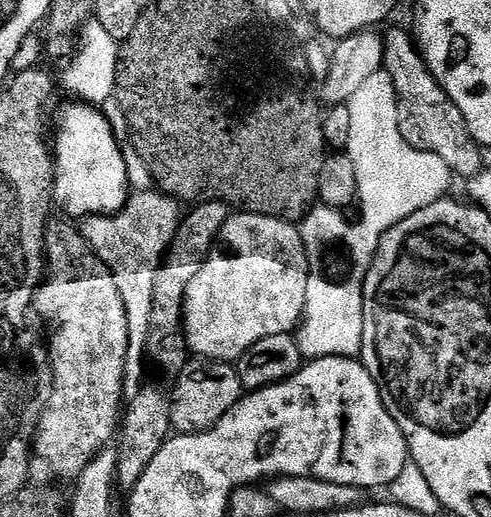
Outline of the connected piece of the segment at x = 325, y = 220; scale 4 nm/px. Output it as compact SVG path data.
M384 70L367 78L367 82L348 100L349 148L348 156L353 159L357 171L356 203L361 203L361 221L352 224L344 220L336 208L317 206L300 221L301 240L305 244L305 266L307 269L307 298L305 314L296 329L297 345L302 357L322 360L328 356L360 357L363 342L363 286L365 276L377 247L387 234L387 230L398 227L411 214L431 206L442 199L449 188L451 173L447 162L430 152L412 148L403 138L397 125L397 91L391 78Z

